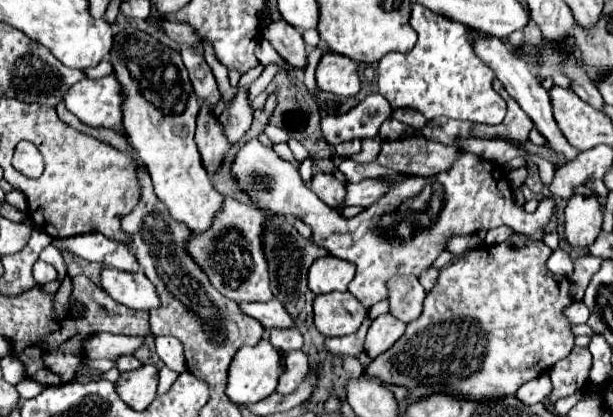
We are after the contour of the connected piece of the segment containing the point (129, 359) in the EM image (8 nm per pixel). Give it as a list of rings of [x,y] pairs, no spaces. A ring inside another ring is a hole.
[[[121,355],[121,357],[115,357],[113,361],[119,371],[133,371],[133,369],[141,367],[141,363],[133,355]]]

